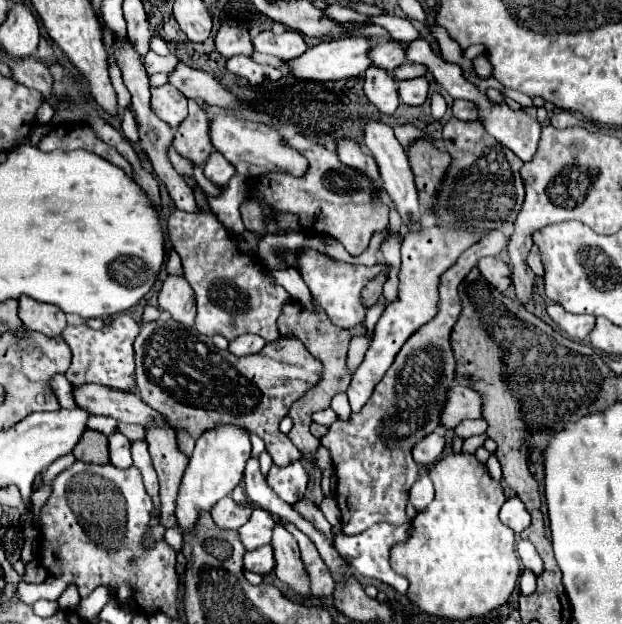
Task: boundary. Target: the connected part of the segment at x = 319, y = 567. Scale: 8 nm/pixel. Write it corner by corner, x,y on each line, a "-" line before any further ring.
288,524
288,532
296,538
298,546
300,546
300,556
302,556
302,562
306,566
306,572
312,580
312,596
314,598
324,598
324,596
330,596
332,590
334,590
334,580
330,576
330,570
328,566
324,564
324,560
320,558
314,542
304,534
300,532
294,524

